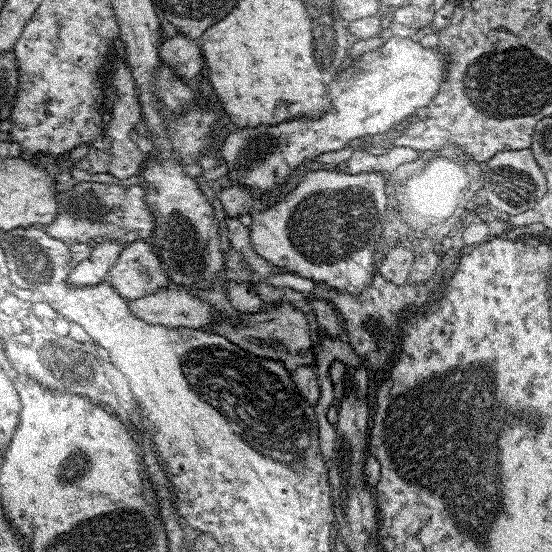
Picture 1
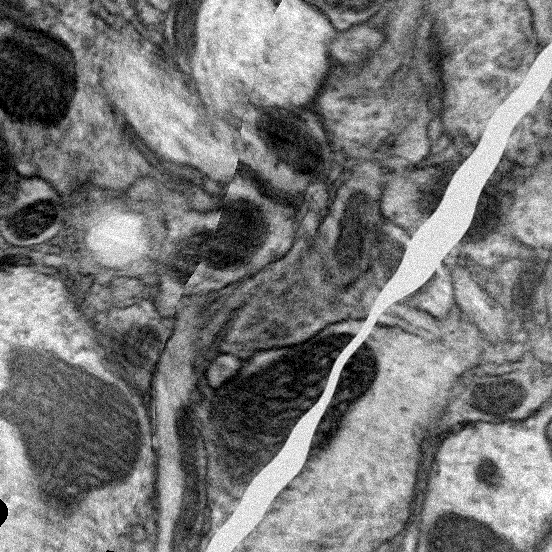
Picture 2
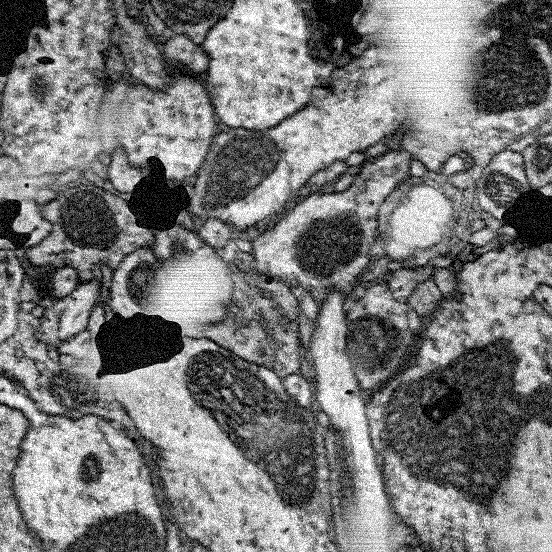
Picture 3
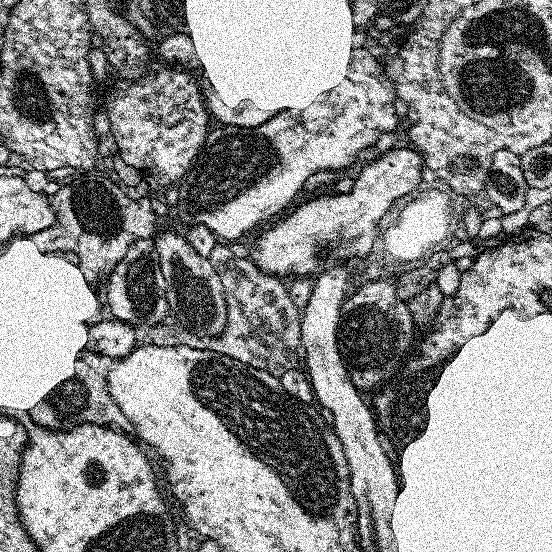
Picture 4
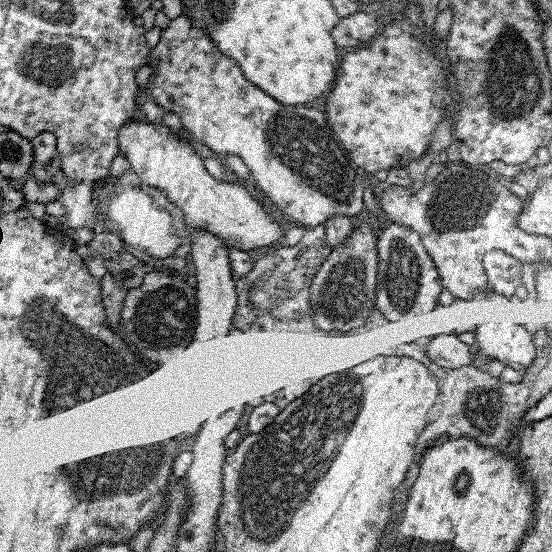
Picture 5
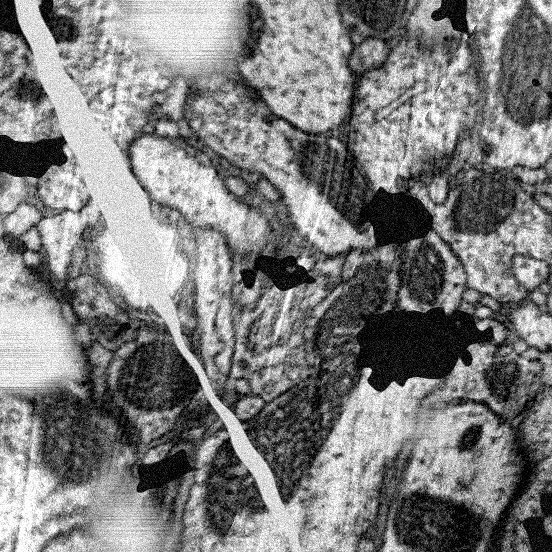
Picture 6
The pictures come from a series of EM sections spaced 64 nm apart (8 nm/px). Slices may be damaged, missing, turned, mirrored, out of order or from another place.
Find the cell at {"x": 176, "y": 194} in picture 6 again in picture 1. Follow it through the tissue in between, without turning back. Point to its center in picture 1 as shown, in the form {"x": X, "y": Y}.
{"x": 327, "y": 228}

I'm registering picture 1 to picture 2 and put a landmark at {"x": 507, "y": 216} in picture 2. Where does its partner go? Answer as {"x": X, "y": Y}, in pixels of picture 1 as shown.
{"x": 47, "y": 207}

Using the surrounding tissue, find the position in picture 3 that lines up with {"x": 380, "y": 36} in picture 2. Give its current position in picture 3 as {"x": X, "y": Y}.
{"x": 163, "y": 49}

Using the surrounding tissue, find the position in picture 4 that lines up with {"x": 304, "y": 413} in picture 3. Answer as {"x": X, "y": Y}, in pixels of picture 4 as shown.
{"x": 307, "y": 410}

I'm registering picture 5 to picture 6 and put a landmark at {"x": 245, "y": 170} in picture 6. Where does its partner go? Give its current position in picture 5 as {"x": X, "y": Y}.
{"x": 224, "y": 153}

